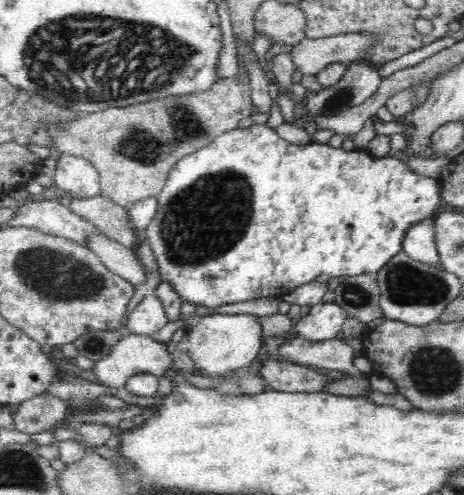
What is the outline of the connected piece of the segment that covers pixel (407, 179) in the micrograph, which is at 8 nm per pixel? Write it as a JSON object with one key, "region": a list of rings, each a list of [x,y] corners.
{"region":[[[255,123],[249,127],[238,127],[224,132],[209,145],[180,159],[171,168],[163,189],[157,194],[157,211],[143,234],[157,260],[157,273],[161,280],[169,282],[184,302],[201,304],[214,309],[222,304],[248,302],[248,300],[258,300],[258,298],[266,298],[267,296],[280,298],[280,294],[288,294],[290,290],[294,290],[302,284],[316,281],[316,277],[320,274],[336,277],[377,273],[383,264],[403,250],[402,241],[406,232],[416,222],[434,216],[436,208],[440,206],[440,201],[442,202],[438,174],[434,176],[418,175],[402,160],[390,156],[378,158],[366,150],[354,148],[346,151],[342,148],[336,149],[327,144],[314,142],[306,144],[306,146],[298,146],[286,142],[275,129],[265,124]]]}

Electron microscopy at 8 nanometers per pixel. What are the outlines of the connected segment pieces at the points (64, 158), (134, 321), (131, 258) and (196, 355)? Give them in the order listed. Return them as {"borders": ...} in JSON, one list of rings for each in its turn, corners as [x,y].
{"borders":[[[[61,154],[54,182],[63,199],[90,199],[101,194],[98,171],[81,156]]],[[[154,294],[144,298],[128,315],[126,329],[132,335],[150,336],[168,322],[160,299]]],[[[92,234],[90,238],[87,238],[85,244],[98,256],[108,270],[136,286],[145,281],[148,273],[137,259],[134,249],[101,234]]],[[[214,313],[193,322],[185,334],[182,345],[194,361],[196,375],[220,376],[232,374],[242,366],[248,367],[258,356],[263,338],[263,328],[260,328],[256,315]]]]}

